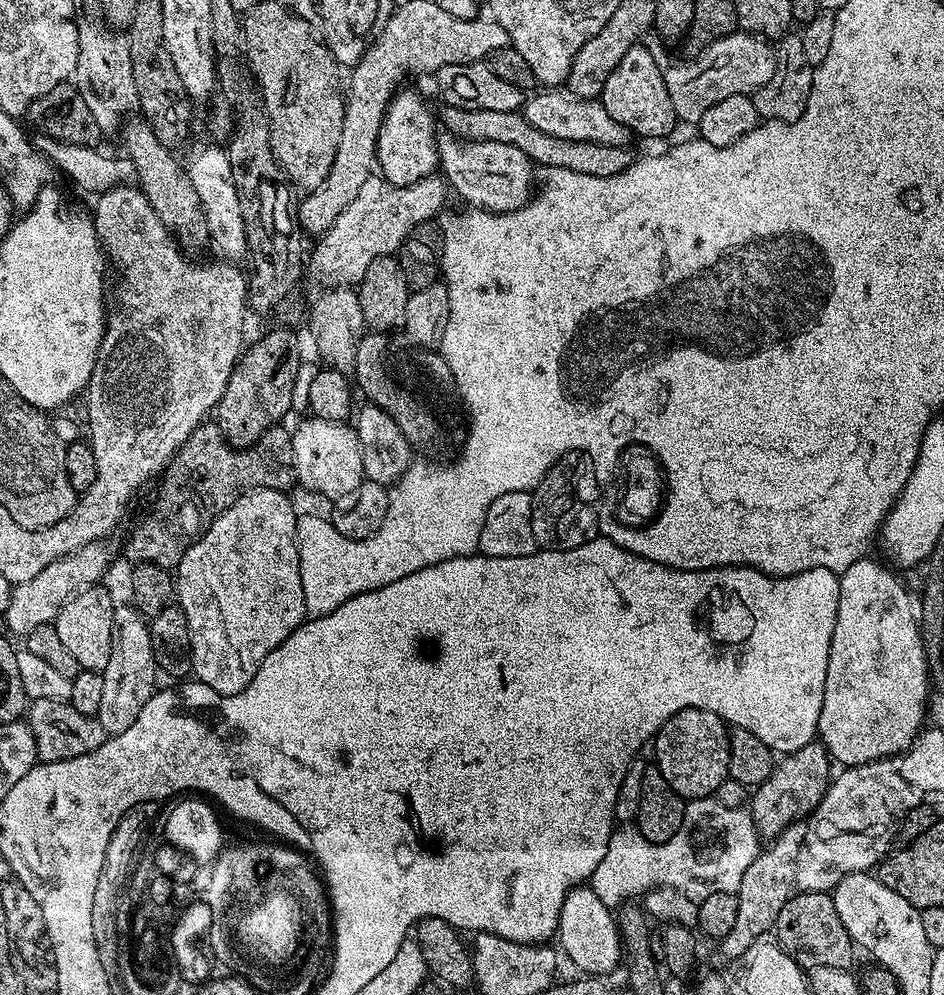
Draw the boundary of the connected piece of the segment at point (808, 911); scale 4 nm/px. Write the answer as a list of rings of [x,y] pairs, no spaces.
[[[797,891],[793,894],[786,902],[786,906],[782,906],[782,914],[778,914],[774,935],[783,952],[790,954],[790,958],[794,958],[794,962],[798,962],[800,967],[805,970],[811,970],[818,966],[838,966],[847,969],[853,967],[854,945],[848,937],[846,926],[842,926],[842,918],[838,918],[838,910],[834,910],[831,895],[827,892]]]

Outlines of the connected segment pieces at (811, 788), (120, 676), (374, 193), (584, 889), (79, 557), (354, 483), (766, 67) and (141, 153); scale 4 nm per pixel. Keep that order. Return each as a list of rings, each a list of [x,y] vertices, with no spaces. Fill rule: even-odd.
[[[818,740],[787,753],[781,760],[784,761],[781,764],[779,761],[773,767],[770,778],[759,784],[750,796],[750,811],[756,833],[768,842],[775,840],[786,828],[791,828],[818,807],[834,772],[834,761]]]
[[[131,603],[116,604],[114,610],[114,631],[110,662],[106,662],[102,682],[102,706],[98,706],[96,720],[108,736],[122,734],[138,718],[142,706],[150,702],[152,693],[157,691],[158,669],[154,650],[150,646],[149,621],[141,616]]]
[[[373,174],[369,180],[362,182],[358,198],[354,198],[332,227],[319,237],[320,245],[313,250],[312,260],[310,256],[311,267],[312,264],[316,267],[318,275],[328,276],[329,285],[359,285],[370,262],[399,253],[404,247],[404,239],[410,230],[414,230],[414,226],[435,221],[441,215],[444,188],[446,192],[445,181],[436,174],[411,184],[409,188],[395,188],[387,180]]]
[[[577,885],[572,888],[562,904],[557,928],[561,951],[566,952],[569,960],[588,976],[606,976],[621,963],[623,948],[620,932],[617,930],[615,915],[609,905],[604,904],[589,885]]]
[[[103,543],[91,544],[77,552],[71,552],[69,556],[58,558],[42,570],[42,574],[30,578],[30,582],[22,582],[15,585],[12,590],[12,601],[7,610],[2,613],[2,620],[8,623],[8,628],[13,632],[13,637],[27,638],[30,630],[34,630],[43,624],[53,623],[56,615],[62,610],[62,606],[70,598],[74,598],[80,592],[99,585],[108,568],[108,552]]]
[[[307,418],[291,429],[294,446],[294,466],[299,487],[309,488],[320,496],[343,498],[355,492],[364,480],[362,446],[351,423],[326,422]]]
[[[737,30],[709,44],[695,59],[693,64],[676,64],[673,68],[664,68],[666,90],[670,94],[670,102],[674,102],[676,119],[683,123],[685,120],[692,126],[699,125],[702,114],[706,114],[714,102],[722,102],[722,98],[730,98],[733,94],[752,96],[762,86],[766,86],[774,74],[776,50],[765,37]]]
[[[132,118],[123,125],[124,148],[132,159],[130,168],[136,171],[135,183],[138,185],[144,197],[150,202],[154,214],[166,226],[166,230],[173,233],[176,243],[185,250],[200,248],[209,243],[206,218],[202,214],[202,206],[198,202],[198,194],[194,194],[194,186],[188,178],[185,165],[175,160],[173,149],[162,146],[158,138],[154,138],[154,130],[143,118]]]

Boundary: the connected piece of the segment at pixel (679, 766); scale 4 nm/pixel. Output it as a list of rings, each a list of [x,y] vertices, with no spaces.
[[[687,708],[671,716],[656,733],[655,767],[660,769],[662,778],[666,778],[666,782],[670,782],[672,789],[679,796],[683,796],[685,801],[711,797],[718,790],[718,786],[722,786],[722,782],[729,779],[729,731],[729,725],[718,714],[710,710]]]

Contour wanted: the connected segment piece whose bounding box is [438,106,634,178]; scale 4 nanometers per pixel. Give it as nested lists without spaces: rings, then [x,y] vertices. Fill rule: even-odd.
[[[447,106],[441,107],[441,112],[438,112],[439,119],[442,124],[445,124],[447,131],[455,136],[457,140],[473,140],[474,142],[504,142],[506,146],[518,146],[518,150],[522,150],[522,154],[526,154],[528,159],[532,161],[533,165],[539,166],[541,169],[547,170],[549,168],[561,168],[562,170],[570,170],[574,174],[594,174],[594,178],[610,178],[614,174],[622,174],[622,170],[626,170],[633,162],[634,153],[631,152],[631,147],[628,146],[606,146],[598,142],[578,142],[570,138],[554,138],[552,134],[542,134],[542,130],[538,130],[536,126],[530,126],[530,122],[520,112],[507,112],[506,110],[462,110],[461,108],[450,108]]]

